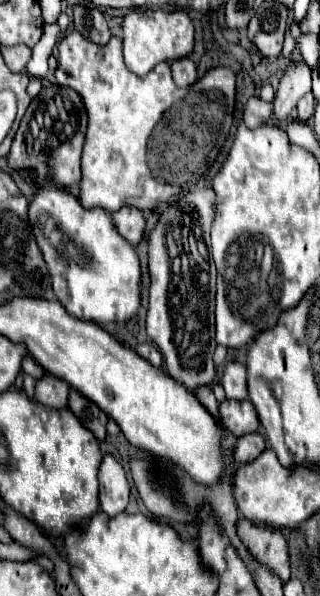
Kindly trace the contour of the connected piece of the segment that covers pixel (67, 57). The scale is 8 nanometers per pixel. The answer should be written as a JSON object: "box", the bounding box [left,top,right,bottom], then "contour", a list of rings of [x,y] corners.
{"box":[56,32,184,212],"contour":[[[72,32],[60,40],[58,50],[56,80],[62,86],[78,90],[90,114],[90,128],[82,152],[82,206],[102,208],[106,212],[116,212],[128,204],[142,212],[170,206],[170,202],[181,193],[181,188],[158,182],[150,174],[146,160],[148,138],[162,114],[180,100],[178,92],[184,92],[176,86],[170,64],[158,64],[144,78],[132,74],[124,64],[122,38],[118,36],[112,36],[106,46],[100,46],[84,38],[80,32]]]}

